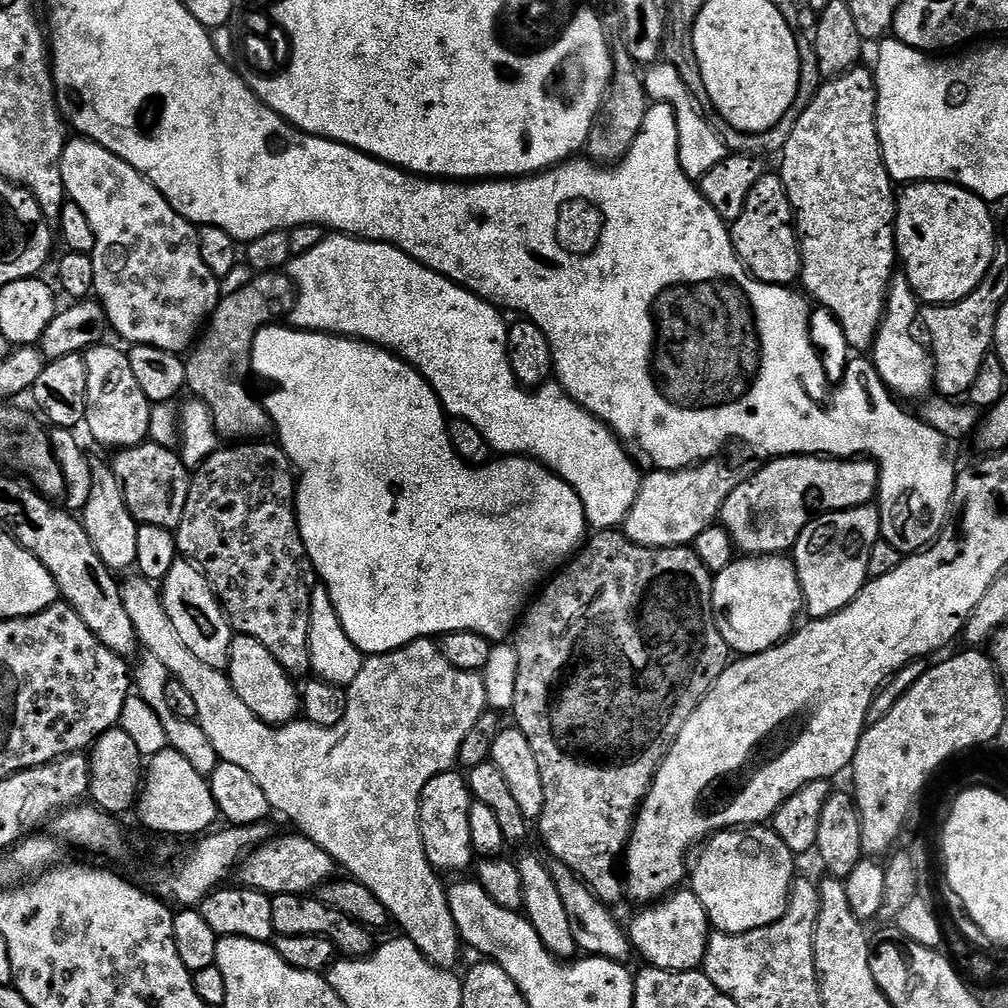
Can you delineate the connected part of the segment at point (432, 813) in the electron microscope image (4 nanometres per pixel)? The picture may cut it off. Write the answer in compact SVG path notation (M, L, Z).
M459 771L443 772L426 782L420 795L420 833L426 858L437 873L460 874L463 868L473 867L474 853L470 842L470 810L473 803L467 779Z

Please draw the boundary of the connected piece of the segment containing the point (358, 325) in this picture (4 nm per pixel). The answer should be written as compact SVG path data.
M287 231L271 232L251 241L245 247L244 256L248 266L257 273L279 271L285 267L284 264L288 260L292 262L292 265L286 268L287 275L292 277L292 282L296 285L296 305L290 317L291 327L298 328L301 332L326 332L337 336L347 336L353 340L367 340L369 344L377 344L379 348L386 348L389 352L396 353L411 368L417 368L424 375L426 382L436 391L436 397L440 400L441 406L444 407L445 413L449 417L470 422L470 426L478 426L478 431L482 433L482 438L486 438L488 447L493 453L504 456L527 456L533 460L539 460L545 468L549 468L556 475L561 476L578 494L584 507L584 519L591 527L593 524L593 529L616 530L623 525L624 519L627 518L634 506L634 498L638 498L642 471L640 472L639 466L628 457L629 449L625 447L620 437L596 416L591 416L581 404L574 403L565 394L559 383L549 382L535 391L520 387L508 361L508 329L510 324L509 321L506 322L500 317L502 312L497 305L489 304L487 300L483 300L475 292L471 292L469 288L463 288L462 285L455 284L453 280L447 280L442 274L424 267L423 264L419 264L417 260L410 258L392 244L379 244L376 240L361 240L354 236L328 234L325 235L322 242L318 242L318 246L314 246L314 250L306 250L306 254L301 256L292 256L289 250Z

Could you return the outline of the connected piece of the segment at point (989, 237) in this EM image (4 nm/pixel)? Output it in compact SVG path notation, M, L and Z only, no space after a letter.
M912 182L907 185L908 188L903 193L899 193L896 201L896 254L899 263L902 265L902 275L910 282L910 286L914 290L917 301L923 302L928 306L937 304L957 304L959 300L964 300L976 289L982 282L982 278L990 270L992 259L996 253L996 241L998 233L996 233L996 224L992 221L992 212L987 203L981 200L979 196L975 196L973 192L966 188L961 188L959 184L949 184L947 182Z

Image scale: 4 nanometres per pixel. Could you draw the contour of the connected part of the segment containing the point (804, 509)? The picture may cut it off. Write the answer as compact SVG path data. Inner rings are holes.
M778 456L749 475L720 507L719 523L728 532L737 553L744 556L779 556L795 549L802 530L823 512L841 512L873 503L880 486L880 470L871 458L834 456Z

